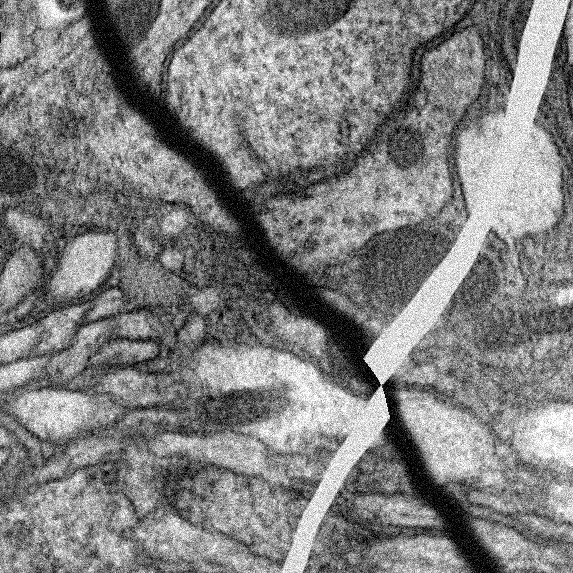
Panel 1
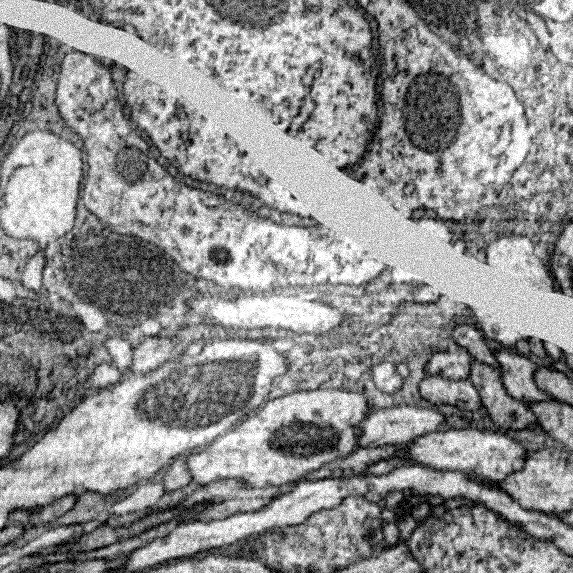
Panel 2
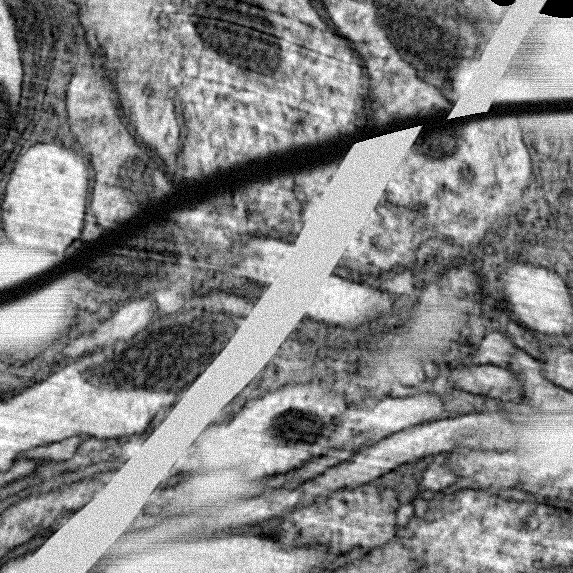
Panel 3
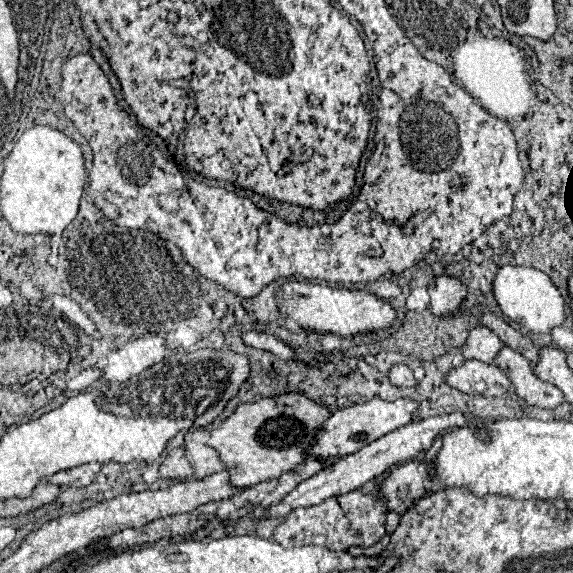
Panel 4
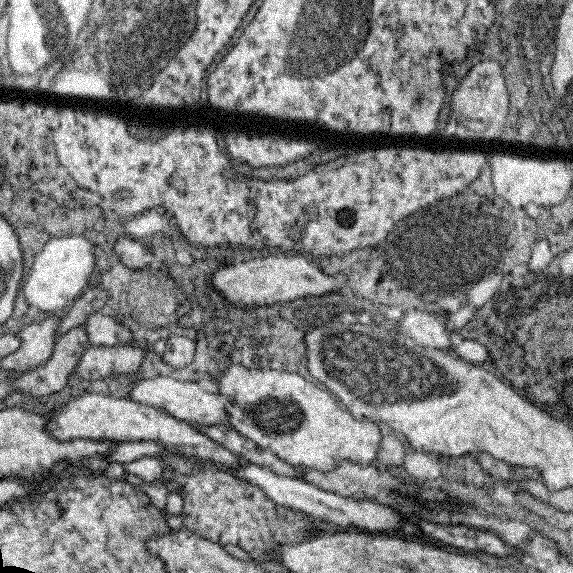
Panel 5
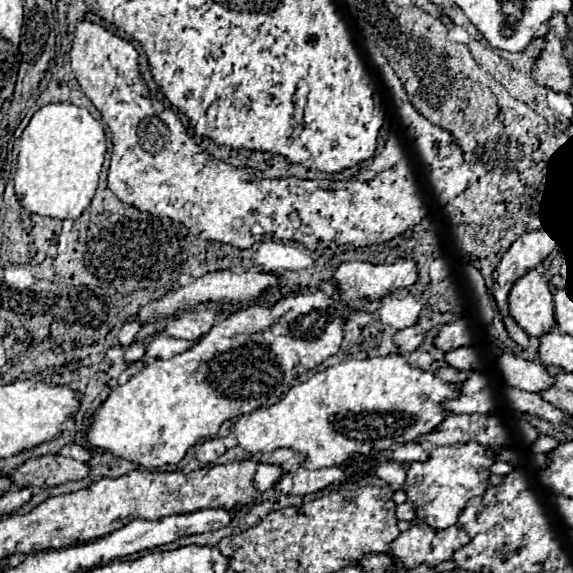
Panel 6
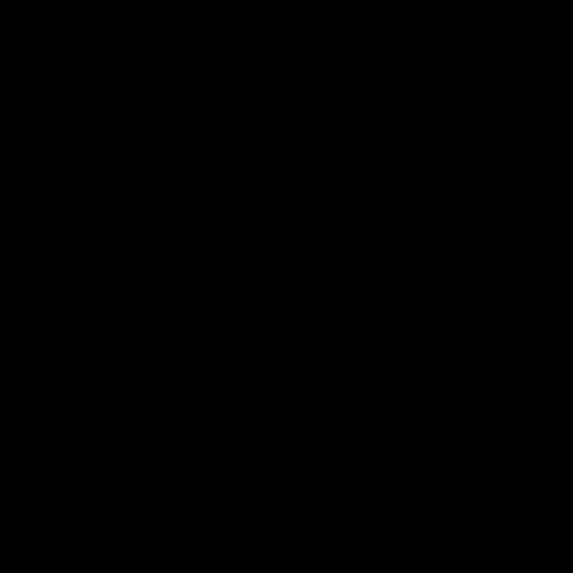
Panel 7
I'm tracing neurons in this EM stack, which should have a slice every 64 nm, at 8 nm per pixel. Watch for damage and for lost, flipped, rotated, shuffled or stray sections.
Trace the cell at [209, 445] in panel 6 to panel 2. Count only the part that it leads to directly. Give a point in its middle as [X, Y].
[176, 477]

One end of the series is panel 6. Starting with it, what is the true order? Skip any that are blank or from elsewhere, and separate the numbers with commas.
6, 1, 2, 5, 3, 4

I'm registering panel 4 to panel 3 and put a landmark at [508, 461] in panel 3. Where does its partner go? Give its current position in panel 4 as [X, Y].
[495, 456]

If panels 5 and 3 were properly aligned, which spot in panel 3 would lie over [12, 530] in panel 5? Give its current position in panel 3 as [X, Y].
[571, 541]

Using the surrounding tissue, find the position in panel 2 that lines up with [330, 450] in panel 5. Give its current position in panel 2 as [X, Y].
[237, 472]

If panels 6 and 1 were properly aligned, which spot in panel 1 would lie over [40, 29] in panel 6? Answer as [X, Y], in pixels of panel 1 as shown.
[517, 30]

